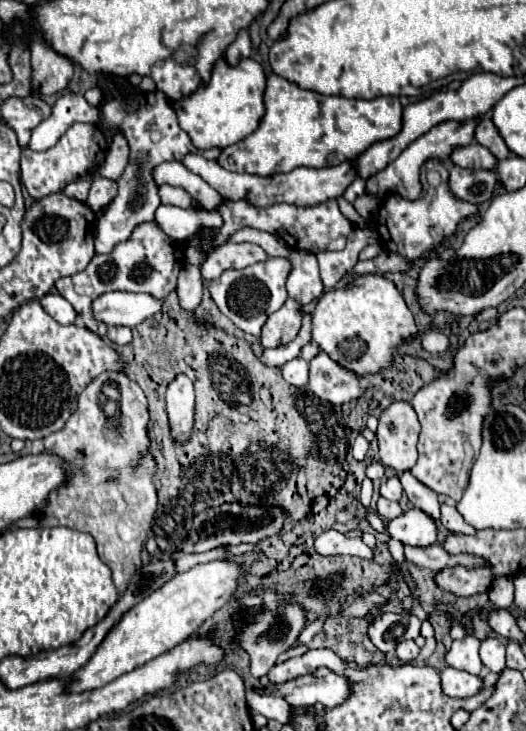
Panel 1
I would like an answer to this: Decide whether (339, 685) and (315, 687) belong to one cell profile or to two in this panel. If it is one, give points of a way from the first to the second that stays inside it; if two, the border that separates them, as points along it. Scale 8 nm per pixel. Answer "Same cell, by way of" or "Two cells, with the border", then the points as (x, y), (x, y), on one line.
Same cell, by way of (327, 690)

